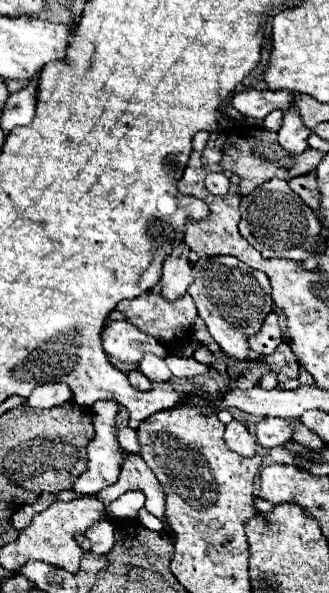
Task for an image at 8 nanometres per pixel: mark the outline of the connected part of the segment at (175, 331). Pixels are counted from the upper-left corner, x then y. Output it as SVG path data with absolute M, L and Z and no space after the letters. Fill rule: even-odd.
M152 290L148 294L140 294L140 298L120 302L116 306L116 310L120 310L130 324L134 324L142 332L150 334L152 338L156 338L166 348L172 348L174 344L184 342L184 338L190 336L192 324L194 324L196 316L198 316L196 304L192 302L190 294L184 294L184 298L178 298L176 302L166 302L166 298L162 294L154 294Z

